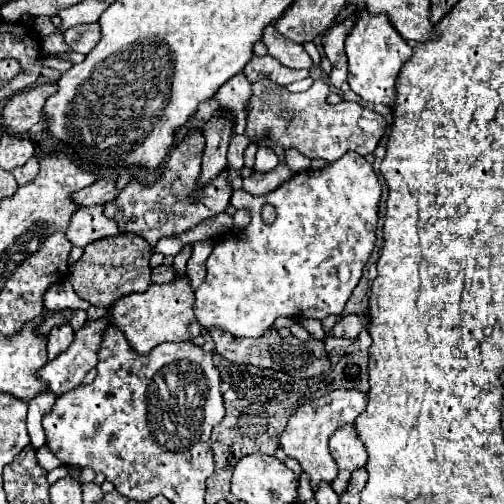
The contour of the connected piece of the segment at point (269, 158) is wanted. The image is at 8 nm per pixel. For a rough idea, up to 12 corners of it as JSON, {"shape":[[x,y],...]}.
{"shape":[[266,144],[256,152],[256,172],[268,172],[278,156]]}

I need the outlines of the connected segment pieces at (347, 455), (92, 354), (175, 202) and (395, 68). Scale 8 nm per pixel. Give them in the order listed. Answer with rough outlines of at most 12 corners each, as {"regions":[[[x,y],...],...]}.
{"regions":[[[354,424],[330,438],[338,466],[332,482],[336,494],[348,486],[350,474],[366,464],[366,448]],[[110,314],[88,320],[40,378],[60,396],[98,362]],[[192,128],[150,184],[130,180],[104,214],[148,244],[224,212],[228,170],[198,188]],[[356,10],[348,84],[370,104],[396,102],[414,54],[384,14]]]}

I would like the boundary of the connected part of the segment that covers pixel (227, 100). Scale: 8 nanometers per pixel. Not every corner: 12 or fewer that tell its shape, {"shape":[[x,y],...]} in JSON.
{"shape":[[242,72],[214,94],[235,112],[235,134],[246,130],[246,106],[252,84]]}

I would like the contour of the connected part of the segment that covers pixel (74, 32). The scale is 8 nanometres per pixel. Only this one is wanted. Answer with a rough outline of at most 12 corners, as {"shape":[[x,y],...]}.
{"shape":[[82,24],[64,32],[74,52],[88,54],[100,42],[100,26]]}

